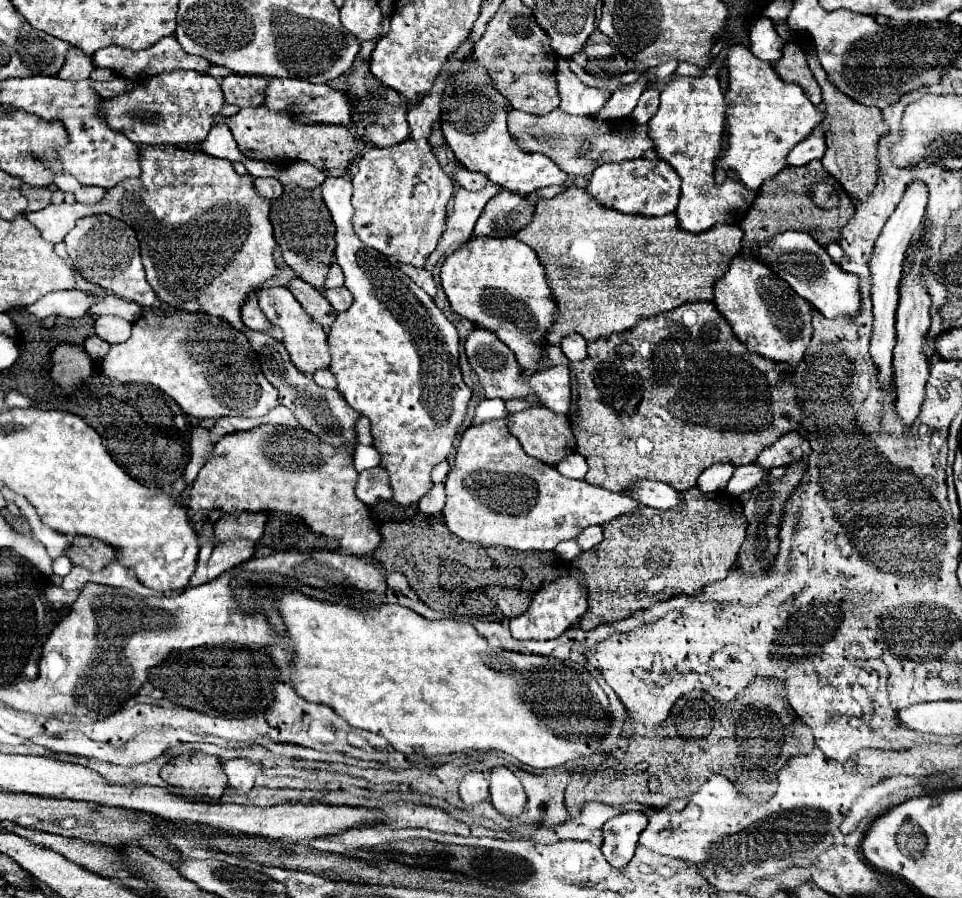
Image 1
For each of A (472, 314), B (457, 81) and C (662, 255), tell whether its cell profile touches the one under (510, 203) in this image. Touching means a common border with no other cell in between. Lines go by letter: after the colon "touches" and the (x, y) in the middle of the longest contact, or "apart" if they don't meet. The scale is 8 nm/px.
A: touches (493, 236)
B: touches (514, 192)
C: touches (528, 222)

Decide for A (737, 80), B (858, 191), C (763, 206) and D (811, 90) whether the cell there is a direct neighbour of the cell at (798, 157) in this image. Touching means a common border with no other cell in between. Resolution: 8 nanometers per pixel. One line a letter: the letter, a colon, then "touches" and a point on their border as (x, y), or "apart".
A: touches (797, 144)
B: touches (825, 144)
C: touches (804, 164)
D: apart

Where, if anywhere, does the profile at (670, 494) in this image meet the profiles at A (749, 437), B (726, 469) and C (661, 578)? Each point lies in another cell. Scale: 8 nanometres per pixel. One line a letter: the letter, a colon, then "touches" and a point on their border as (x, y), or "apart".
A: touches (656, 481)
B: apart
C: touches (667, 509)

